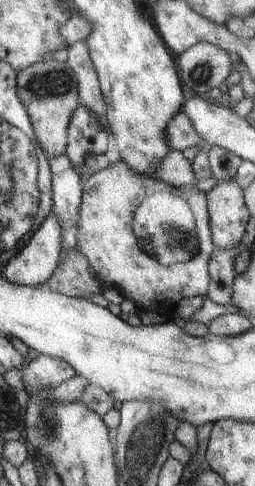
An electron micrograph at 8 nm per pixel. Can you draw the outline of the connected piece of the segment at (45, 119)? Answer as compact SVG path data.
M59 60L36 62L19 71L18 92L20 99L28 109L37 140L44 148L46 155L52 159L66 154L71 117L78 111L80 105L79 80L75 70L67 62Z

